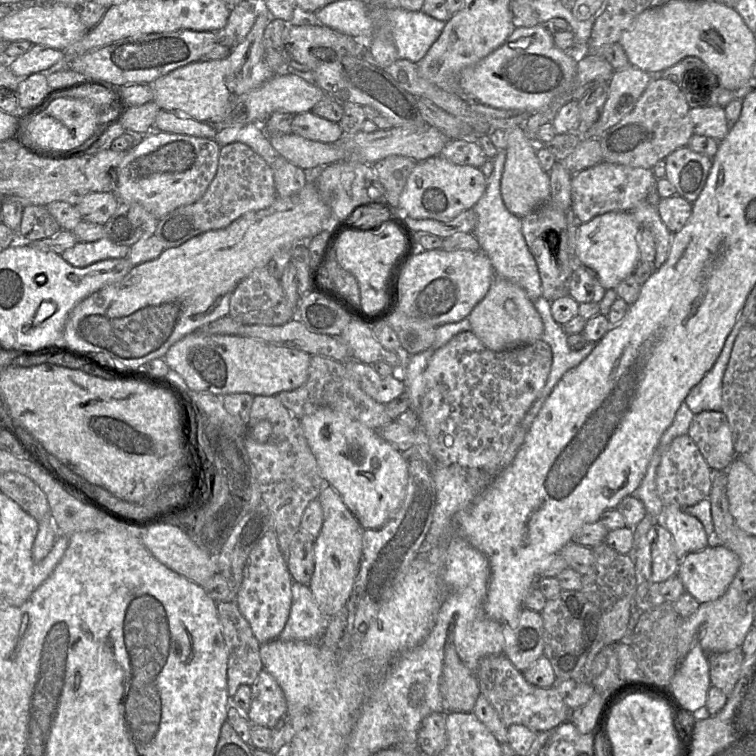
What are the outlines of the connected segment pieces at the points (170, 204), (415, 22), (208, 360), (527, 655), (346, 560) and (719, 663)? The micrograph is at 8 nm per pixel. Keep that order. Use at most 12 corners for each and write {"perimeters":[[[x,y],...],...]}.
{"perimeters":[[[151,131],[113,193],[161,219],[216,175],[214,139]],[[388,9],[398,57],[426,55],[446,25],[423,11]],[[190,333],[164,356],[187,390],[276,396],[311,356],[241,335]],[[540,612],[503,624],[504,655],[520,671],[543,656]],[[328,483],[318,500],[309,589],[321,612],[345,606],[364,528]],[[741,648],[708,654],[711,686],[729,696],[744,659]]]}

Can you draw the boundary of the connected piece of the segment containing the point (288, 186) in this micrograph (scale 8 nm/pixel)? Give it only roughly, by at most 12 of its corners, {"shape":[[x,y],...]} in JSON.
{"shape":[[278,155],[270,165],[277,197],[298,193],[305,171]]}

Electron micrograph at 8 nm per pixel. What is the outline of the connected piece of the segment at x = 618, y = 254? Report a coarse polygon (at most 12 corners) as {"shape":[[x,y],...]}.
{"shape":[[630,211],[579,224],[577,264],[606,291],[640,263]]}

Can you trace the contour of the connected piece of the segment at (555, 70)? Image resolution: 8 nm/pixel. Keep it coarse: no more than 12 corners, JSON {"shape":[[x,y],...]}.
{"shape":[[545,25],[515,27],[461,71],[469,100],[531,115],[577,62]]}

